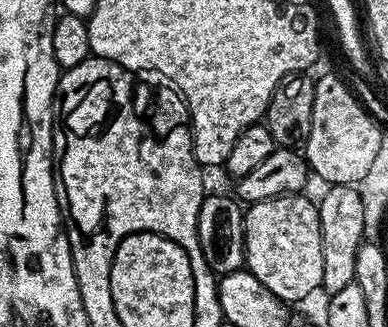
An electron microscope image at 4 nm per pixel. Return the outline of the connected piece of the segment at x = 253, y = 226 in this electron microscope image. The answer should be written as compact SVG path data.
M305 193L285 194L272 200L255 202L245 211L246 216L246 264L245 269L268 288L280 301L295 304L301 298L306 298L322 285L324 276L324 252L320 236L320 216L318 207L306 199Z

